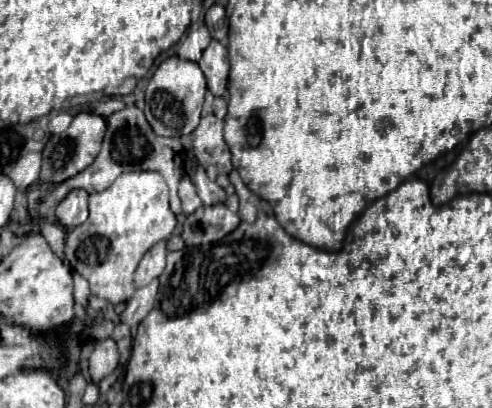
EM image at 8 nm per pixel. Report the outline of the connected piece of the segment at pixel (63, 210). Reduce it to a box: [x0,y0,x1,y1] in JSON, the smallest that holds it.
[56,189,88,227]

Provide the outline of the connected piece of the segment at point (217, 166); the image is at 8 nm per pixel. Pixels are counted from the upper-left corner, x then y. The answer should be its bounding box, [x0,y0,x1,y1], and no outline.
[190,115,232,179]

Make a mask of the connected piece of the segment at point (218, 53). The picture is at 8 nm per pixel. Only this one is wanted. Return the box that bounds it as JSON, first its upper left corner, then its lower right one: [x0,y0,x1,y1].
[198,41,228,97]

